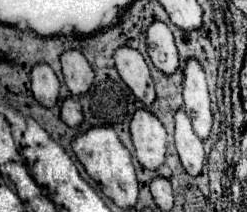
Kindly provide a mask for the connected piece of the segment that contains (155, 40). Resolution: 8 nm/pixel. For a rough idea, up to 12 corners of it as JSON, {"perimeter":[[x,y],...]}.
{"perimeter":[[161,21],[147,29],[153,65],[171,75],[177,65],[173,33]]}

